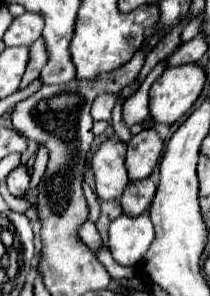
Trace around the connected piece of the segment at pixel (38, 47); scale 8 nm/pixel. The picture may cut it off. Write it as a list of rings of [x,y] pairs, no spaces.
[[[39,38],[37,42],[31,44],[31,56],[29,56],[29,64],[27,64],[27,70],[25,70],[25,76],[21,80],[21,88],[25,88],[29,82],[33,82],[41,68],[47,64],[47,50],[45,50],[45,42],[43,38]]]

